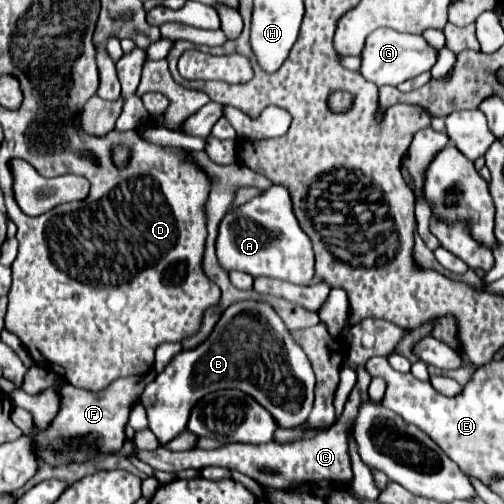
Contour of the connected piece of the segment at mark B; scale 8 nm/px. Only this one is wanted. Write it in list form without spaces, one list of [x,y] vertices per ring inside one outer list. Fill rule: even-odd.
[[[235,302],[227,310],[223,310],[209,338],[191,350],[181,350],[165,366],[165,370],[145,388],[143,406],[147,408],[149,428],[159,438],[161,444],[171,442],[181,430],[185,430],[189,412],[197,404],[197,400],[201,400],[209,392],[223,388],[235,388],[245,392],[247,396],[253,396],[257,402],[263,404],[263,408],[267,408],[273,414],[277,424],[283,428],[297,428],[307,422],[313,408],[313,388],[315,388],[313,368],[309,364],[307,354],[295,342],[293,334],[287,330],[283,320],[277,318],[277,312],[241,312],[241,302]]]

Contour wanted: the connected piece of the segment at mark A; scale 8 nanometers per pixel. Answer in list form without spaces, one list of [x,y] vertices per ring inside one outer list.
[[[271,186],[235,212],[227,212],[219,226],[217,258],[227,270],[241,270],[257,276],[271,276],[293,284],[307,284],[313,278],[313,244],[301,230],[287,188]]]

